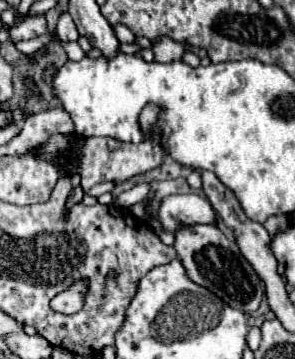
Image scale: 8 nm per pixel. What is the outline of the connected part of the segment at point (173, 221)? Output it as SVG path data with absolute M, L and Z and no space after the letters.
M199 194L169 196L161 202L159 224L165 232L175 234L183 226L195 224L217 224L217 214L207 198Z

